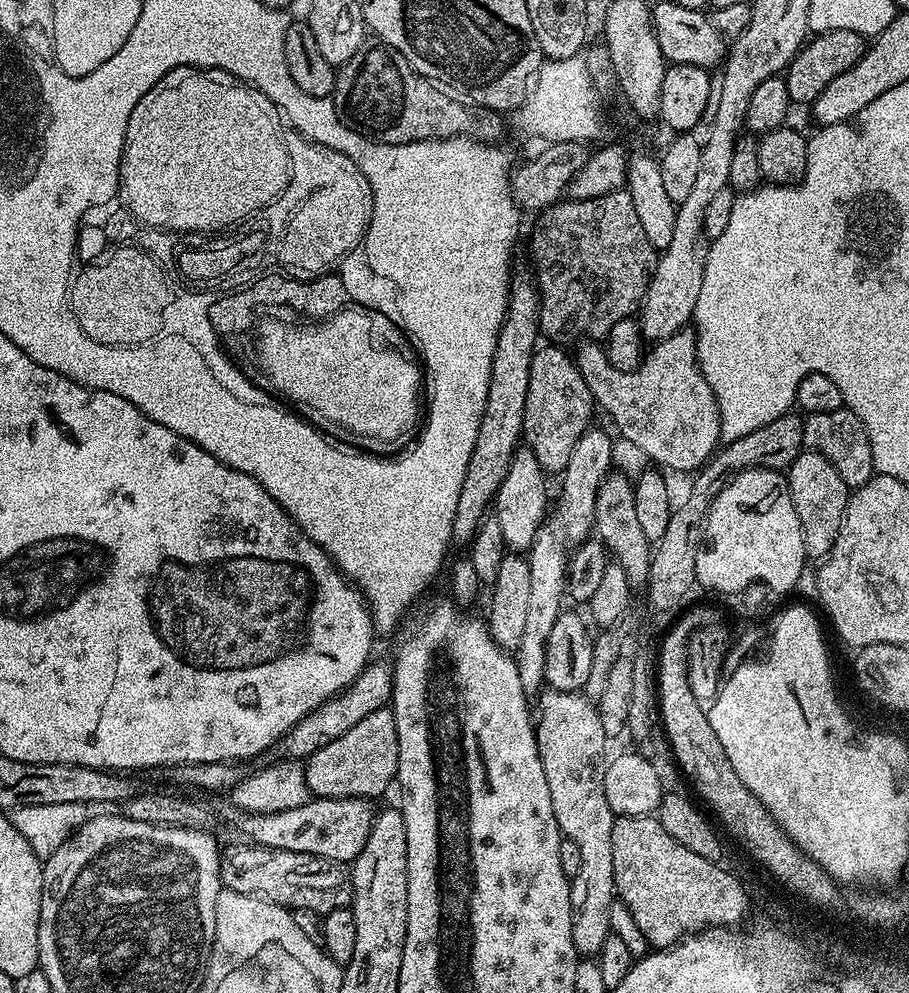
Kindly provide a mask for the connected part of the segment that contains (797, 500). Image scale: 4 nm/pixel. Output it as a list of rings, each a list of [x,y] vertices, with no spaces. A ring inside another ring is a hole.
[[[807,450],[793,458],[786,469],[786,479],[798,522],[802,526],[805,557],[809,561],[823,561],[838,538],[840,523],[844,520],[844,511],[848,505],[849,486],[842,482],[842,474],[838,474],[829,460],[822,458],[822,454]]]

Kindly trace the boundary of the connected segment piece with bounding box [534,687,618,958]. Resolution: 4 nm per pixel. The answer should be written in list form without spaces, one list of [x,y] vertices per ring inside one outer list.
[[[545,687],[539,693],[540,712],[535,713],[536,745],[540,747],[540,757],[544,773],[550,786],[550,802],[554,806],[554,818],[558,818],[561,833],[567,839],[578,842],[578,855],[582,862],[578,874],[570,877],[570,934],[577,953],[584,958],[599,957],[602,942],[613,935],[610,930],[610,906],[617,903],[614,882],[614,822],[616,816],[606,802],[604,789],[604,769],[608,767],[610,738],[602,730],[602,722],[597,707],[589,697],[580,692],[563,692]]]

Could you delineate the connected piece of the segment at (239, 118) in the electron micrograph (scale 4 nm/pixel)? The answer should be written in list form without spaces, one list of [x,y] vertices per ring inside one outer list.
[[[175,68],[170,70],[170,74],[163,76],[140,99],[138,106],[134,106],[134,114],[130,114],[131,128],[128,129],[127,155],[124,157],[123,168],[123,191],[124,196],[139,213],[144,220],[152,221],[153,224],[168,224],[169,227],[180,228],[208,228],[218,224],[228,223],[229,220],[236,220],[236,216],[243,216],[245,212],[253,206],[262,204],[262,186],[256,186],[256,170],[264,166],[272,168],[272,154],[284,152],[284,144],[280,144],[280,124],[282,123],[281,109],[277,108],[266,94],[259,92],[250,84],[245,84],[243,80],[237,80],[229,72],[222,71],[221,68]]]

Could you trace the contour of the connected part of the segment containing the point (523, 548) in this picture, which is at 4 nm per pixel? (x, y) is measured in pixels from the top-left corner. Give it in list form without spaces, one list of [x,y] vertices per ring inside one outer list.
[[[527,446],[517,447],[510,462],[510,470],[506,470],[506,478],[502,478],[502,486],[498,486],[498,494],[494,501],[494,515],[498,518],[498,526],[502,526],[504,547],[509,553],[524,554],[532,547],[536,535],[545,527],[544,511],[548,508],[548,484],[546,473]]]

